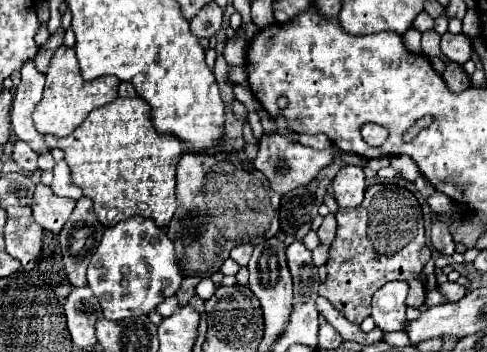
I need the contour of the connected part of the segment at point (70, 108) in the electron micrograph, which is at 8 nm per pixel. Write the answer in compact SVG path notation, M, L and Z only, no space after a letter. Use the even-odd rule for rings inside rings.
M60 46L48 66L46 72L46 86L44 86L44 96L42 100L36 104L34 110L34 126L40 134L52 134L52 136L68 136L72 134L84 120L86 116L112 102L118 96L118 88L116 88L116 78L114 76L100 76L92 82L86 82L84 78L80 78L80 70L78 70L78 60L72 48Z

